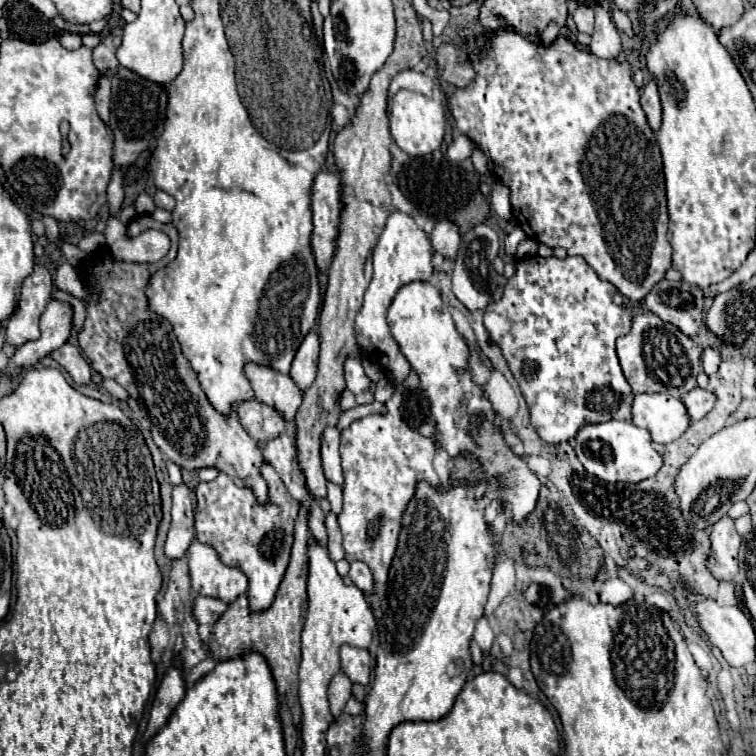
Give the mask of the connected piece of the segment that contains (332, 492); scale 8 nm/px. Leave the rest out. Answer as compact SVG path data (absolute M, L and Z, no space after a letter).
M327 481L327 499L331 503L331 511L335 515L339 515L339 511L341 511L341 487L331 483L331 481Z

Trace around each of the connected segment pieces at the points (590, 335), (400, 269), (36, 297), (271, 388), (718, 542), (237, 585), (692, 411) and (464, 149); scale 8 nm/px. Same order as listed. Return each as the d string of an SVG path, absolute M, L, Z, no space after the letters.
M529 257L529 259L521 259L517 261L517 271L515 275L503 285L503 295L499 301L495 303L489 303L487 309L483 311L483 325L485 329L489 331L491 339L499 345L499 349L503 351L503 357L507 359L507 365L511 369L511 373L515 375L521 391L523 391L523 397L529 405L529 411L531 411L531 423L533 427L537 429L539 437L547 443L561 443L561 441L569 441L577 435L579 427L585 425L585 423L603 423L603 421L609 421L609 419L631 419L631 403L633 403L633 391L627 383L627 379L623 377L623 371L621 371L621 365L619 365L619 359L617 359L617 353L615 353L615 341L617 337L621 335L627 335L627 331L631 329L631 319L633 319L633 313L629 307L625 305L615 305L613 303L613 295L617 293L617 289L607 283L607 281L601 281L595 273L595 269L583 259L583 257L565 257L565 259L557 259L557 257Z
M395 211L389 215L387 219L387 227L381 233L375 251L373 251L373 279L365 291L365 299L363 305L355 317L355 337L359 347L367 353L367 357L381 365L389 377L393 379L395 385L401 385L409 371L411 365L407 363L407 359L403 357L403 353L399 351L399 345L395 343L389 327L387 327L387 309L395 297L395 293L413 281L429 281L429 277L433 275L433 265L431 265L431 243L427 239L427 235L415 225L415 221L401 213Z
M35 265L33 273L23 281L17 309L7 319L5 341L19 347L27 341L39 339L39 317L51 299L53 279L43 265Z
M249 363L245 373L255 391L255 399L273 407L275 411L281 413L285 421L293 423L295 413L301 405L301 391L293 383L293 379L271 367L255 365L255 363Z
M721 517L709 533L711 549L707 557L707 567L717 581L733 581L737 575L737 551L741 537L735 531L735 521L731 517Z
M197 539L189 547L189 575L193 591L203 597L233 603L239 595L247 593L247 577L237 567L223 565L215 549Z
M695 387L693 391L689 391L683 399L683 405L687 407L687 415L691 421L699 421L703 419L715 405L715 395L707 389L699 389Z
M457 135L453 143L447 147L445 155L453 161L463 161L463 159L469 159L471 153L473 153L473 143L465 135Z

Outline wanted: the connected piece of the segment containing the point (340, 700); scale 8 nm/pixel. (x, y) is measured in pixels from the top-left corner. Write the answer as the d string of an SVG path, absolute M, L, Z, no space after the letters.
M339 671L329 683L329 703L331 703L331 713L335 719L343 713L343 707L351 697L351 685L353 683L347 679L343 671Z

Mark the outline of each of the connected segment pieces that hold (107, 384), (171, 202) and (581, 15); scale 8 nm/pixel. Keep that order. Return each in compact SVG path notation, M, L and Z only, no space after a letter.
M103 379L103 387L113 395L113 397L117 397L117 399L121 399L121 401L125 401L129 395L127 395L127 391L119 385L119 383L115 383L113 379Z
M157 190L153 196L154 203L157 207L171 211L175 207L175 199L164 191Z
M579 5L573 13L573 19L575 19L575 25L579 31L583 33L593 33L593 25L595 25L595 15L593 15L593 9L587 7L587 5Z

